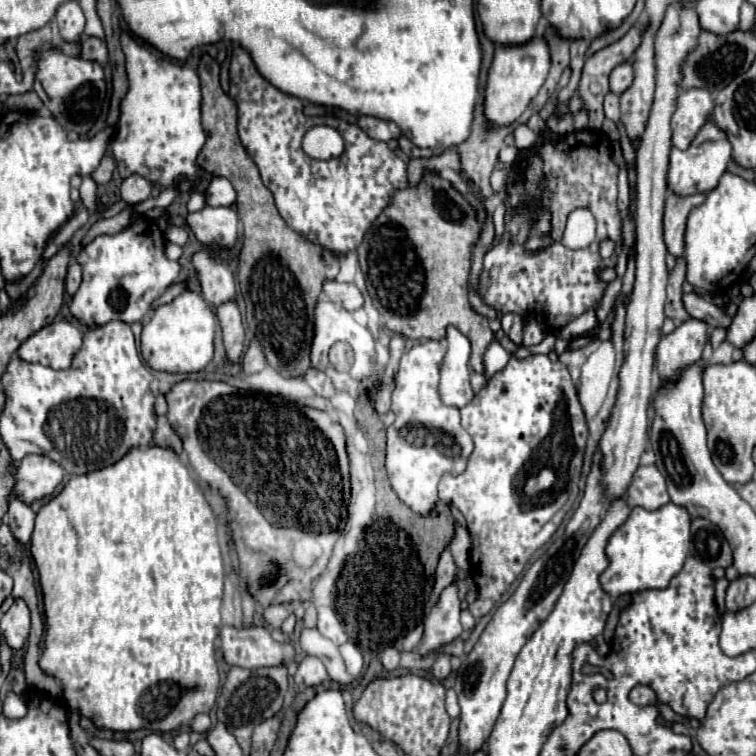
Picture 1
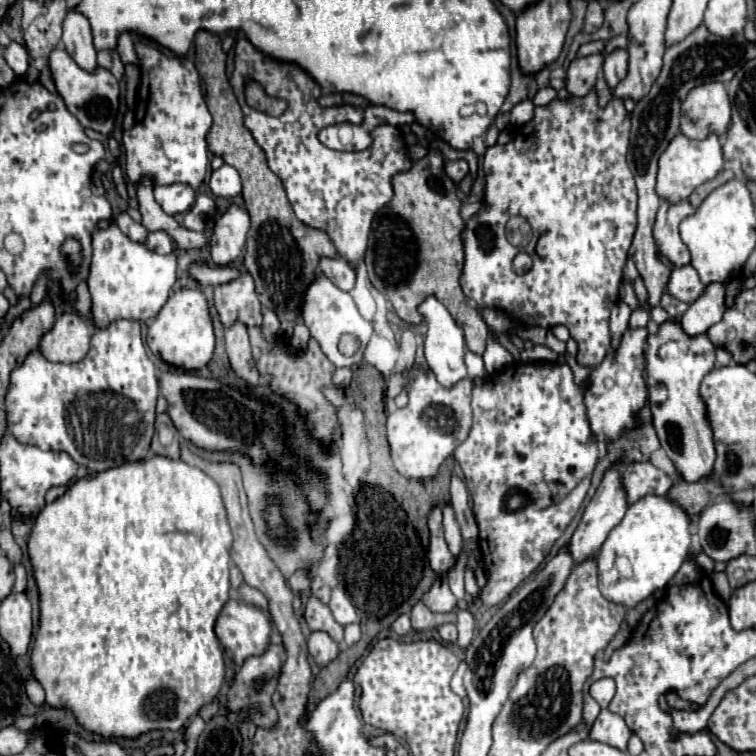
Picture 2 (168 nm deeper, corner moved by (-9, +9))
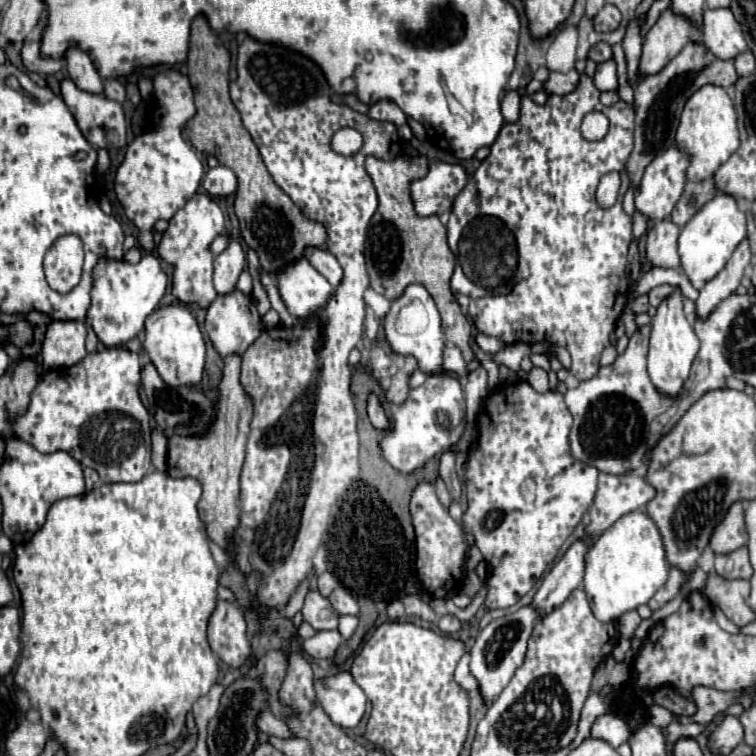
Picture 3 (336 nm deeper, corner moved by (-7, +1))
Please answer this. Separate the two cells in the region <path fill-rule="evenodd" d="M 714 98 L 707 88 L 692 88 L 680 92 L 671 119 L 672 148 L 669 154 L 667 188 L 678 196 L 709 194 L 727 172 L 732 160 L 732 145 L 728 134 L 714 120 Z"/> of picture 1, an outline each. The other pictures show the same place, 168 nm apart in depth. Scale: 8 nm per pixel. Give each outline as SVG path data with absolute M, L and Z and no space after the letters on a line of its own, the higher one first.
M707 88L680 92L671 119L672 146L687 150L691 142L712 118L714 98Z
M710 119L697 133L687 150L672 146L669 154L667 188L678 196L696 195L697 193L709 194L719 185L719 181L727 172L731 160L732 145L728 140L728 134L721 131L715 125L714 120Z

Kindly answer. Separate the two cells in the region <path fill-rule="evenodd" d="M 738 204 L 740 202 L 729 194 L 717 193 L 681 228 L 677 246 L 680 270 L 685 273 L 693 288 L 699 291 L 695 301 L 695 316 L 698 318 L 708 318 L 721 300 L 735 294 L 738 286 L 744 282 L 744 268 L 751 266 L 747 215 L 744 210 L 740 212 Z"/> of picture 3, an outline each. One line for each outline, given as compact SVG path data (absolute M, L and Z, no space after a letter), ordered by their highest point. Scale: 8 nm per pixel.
M717 193L681 228L677 246L680 270L698 291L705 286L705 282L709 282L723 270L738 243L747 237L747 215L744 210L740 212L738 204L740 202L729 194Z
M749 237L738 243L723 270L720 270L709 282L705 282L705 286L699 290L699 297L695 301L695 316L708 318L721 300L728 298L730 294L735 294L738 286L744 282L742 274L746 266L748 268L751 266Z

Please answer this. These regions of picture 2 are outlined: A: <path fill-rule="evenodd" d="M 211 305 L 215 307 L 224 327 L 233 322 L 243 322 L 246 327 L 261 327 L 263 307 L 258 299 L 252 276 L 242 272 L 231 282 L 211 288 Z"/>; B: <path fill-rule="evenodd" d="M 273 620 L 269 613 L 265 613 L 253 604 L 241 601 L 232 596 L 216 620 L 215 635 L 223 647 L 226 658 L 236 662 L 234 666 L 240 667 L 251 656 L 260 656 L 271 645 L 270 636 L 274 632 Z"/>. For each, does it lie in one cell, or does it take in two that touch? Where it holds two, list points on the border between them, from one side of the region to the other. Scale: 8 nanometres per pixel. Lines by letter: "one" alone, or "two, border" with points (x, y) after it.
A: one
B: one

